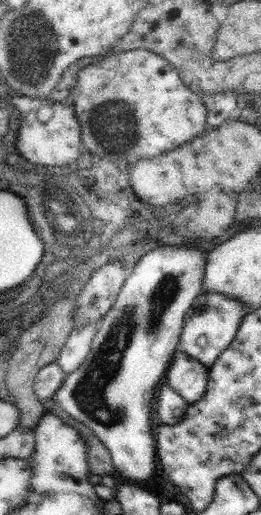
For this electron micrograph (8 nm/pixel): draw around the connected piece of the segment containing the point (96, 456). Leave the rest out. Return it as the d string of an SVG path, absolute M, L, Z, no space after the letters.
M53 407L51 411L57 413L61 419L65 419L65 423L67 423L69 427L75 427L75 429L83 435L83 441L85 441L85 445L87 445L87 465L89 465L89 471L91 471L93 475L101 475L101 477L103 477L103 475L109 475L109 477L115 479L115 477L117 477L115 465L113 465L113 461L111 461L111 455L109 455L107 447L101 443L101 439L95 437L95 433L93 433L89 427L77 423L77 419L73 419L71 415L67 415L65 409Z

